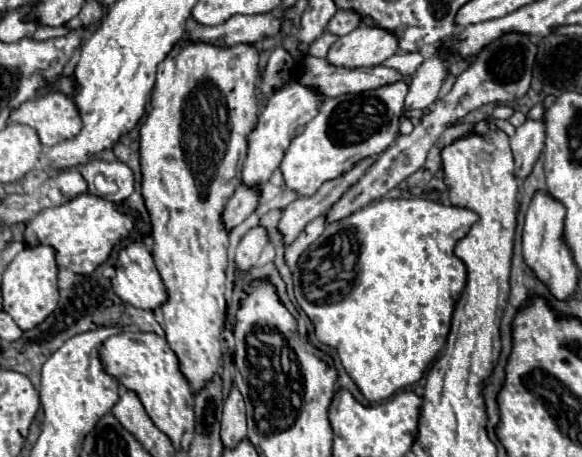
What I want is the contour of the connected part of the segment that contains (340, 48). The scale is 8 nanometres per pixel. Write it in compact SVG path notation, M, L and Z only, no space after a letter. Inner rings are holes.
M357 27L355 31L339 37L329 53L327 61L335 67L359 69L359 67L377 67L385 59L397 55L397 37L379 27Z

